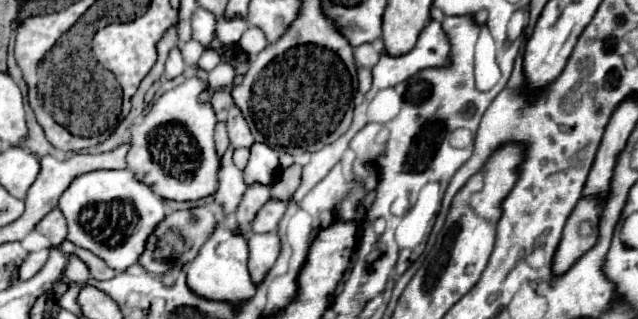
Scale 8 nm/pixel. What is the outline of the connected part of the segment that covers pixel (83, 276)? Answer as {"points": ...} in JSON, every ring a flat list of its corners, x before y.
{"points":[[74,254,70,256,70,262,64,270,64,276,68,282,76,282,76,284,82,284,90,278,90,270,88,266,84,266,84,262,80,262,80,258,76,258]]}

